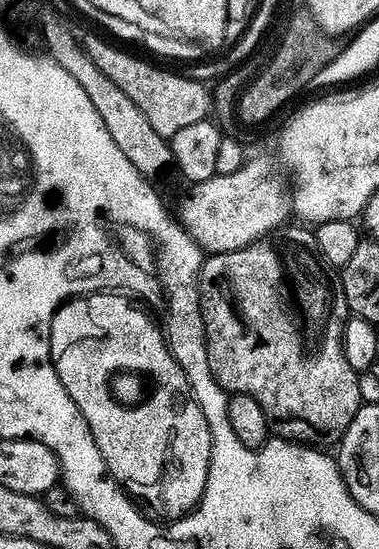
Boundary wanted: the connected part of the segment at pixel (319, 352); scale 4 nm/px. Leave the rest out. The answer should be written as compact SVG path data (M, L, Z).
M287 223L280 228L273 229L270 233L258 237L253 243L249 243L237 251L213 253L204 260L199 269L199 306L201 307L201 319L205 323L209 367L211 374L215 376L215 382L222 389L226 389L228 394L253 395L253 399L257 399L257 403L261 403L261 411L265 411L270 432L276 438L312 447L327 447L323 445L335 447L342 441L349 423L353 423L353 415L357 415L361 404L359 373L353 367L349 367L349 359L345 359L343 354L343 328L347 322L349 310L340 274L337 272L336 266L329 264L319 256L314 232L302 224L291 224Z

